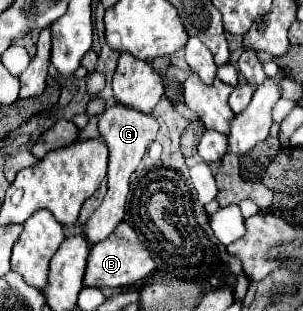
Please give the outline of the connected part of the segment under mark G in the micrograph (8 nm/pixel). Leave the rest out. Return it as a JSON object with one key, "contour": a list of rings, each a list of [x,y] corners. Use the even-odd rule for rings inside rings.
{"contour":[[[114,105],[100,115],[100,133],[102,133],[102,137],[104,137],[108,149],[110,149],[110,167],[108,167],[108,193],[106,193],[102,205],[84,223],[84,237],[90,245],[104,241],[116,229],[116,225],[124,219],[128,196],[128,179],[136,171],[142,155],[146,153],[152,139],[156,137],[156,131],[158,131],[156,119],[148,113],[136,111],[132,107]]]}

